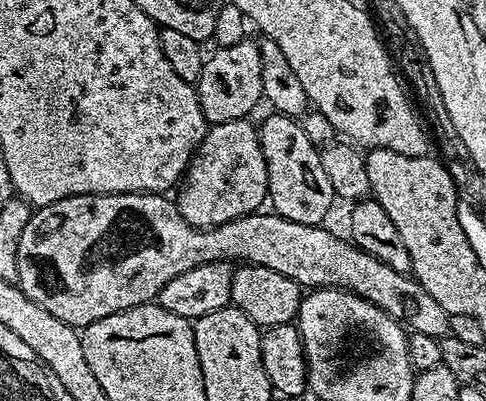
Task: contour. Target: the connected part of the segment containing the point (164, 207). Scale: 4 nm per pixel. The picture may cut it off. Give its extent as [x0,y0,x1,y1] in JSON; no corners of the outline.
[16,192,450,338]

